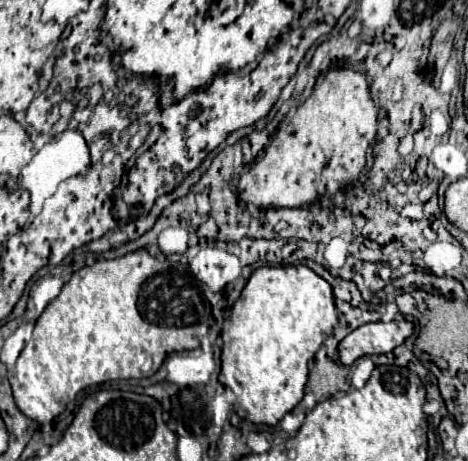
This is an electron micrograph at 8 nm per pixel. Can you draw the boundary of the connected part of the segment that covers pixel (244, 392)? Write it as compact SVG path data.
M303 264L255 269L231 309L229 329L227 335L223 335L221 349L219 381L235 393L237 415L257 425L277 425L283 415L289 413L303 399L303 389L307 383L307 365L315 357L323 341L333 333L335 325L337 309L331 285L315 271Z

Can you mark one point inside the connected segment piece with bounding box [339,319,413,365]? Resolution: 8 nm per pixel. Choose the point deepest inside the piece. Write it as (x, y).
(373, 338)

